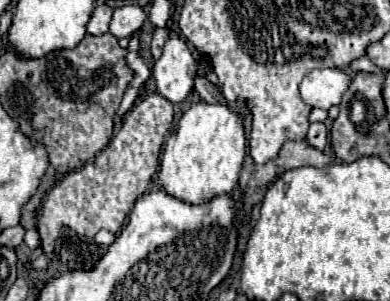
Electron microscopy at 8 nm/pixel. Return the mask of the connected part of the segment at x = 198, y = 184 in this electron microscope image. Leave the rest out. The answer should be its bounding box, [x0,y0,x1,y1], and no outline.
[159,104,245,204]

